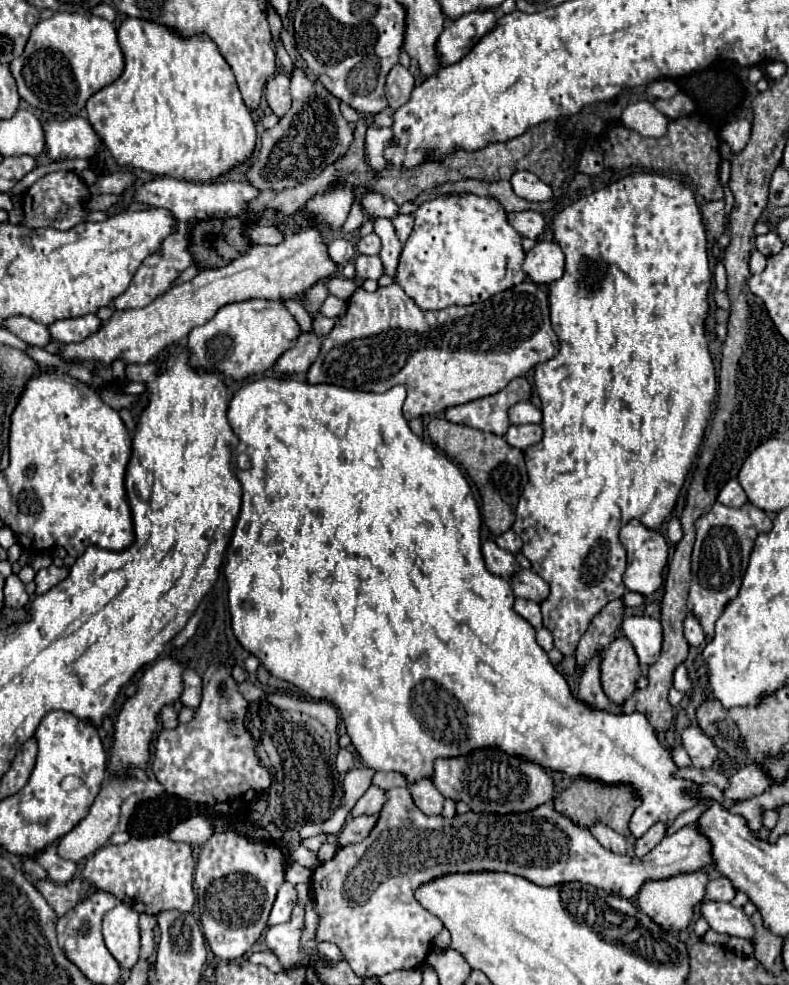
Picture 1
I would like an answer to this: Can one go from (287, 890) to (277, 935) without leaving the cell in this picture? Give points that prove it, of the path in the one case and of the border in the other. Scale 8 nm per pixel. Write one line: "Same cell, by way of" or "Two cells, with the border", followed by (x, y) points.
Two cells, with the border (267, 927), (277, 926), (278, 924), (290, 922), (294, 906), (296, 906), (296, 904), (298, 903)

